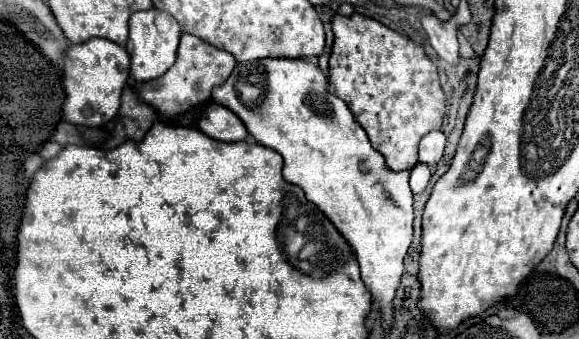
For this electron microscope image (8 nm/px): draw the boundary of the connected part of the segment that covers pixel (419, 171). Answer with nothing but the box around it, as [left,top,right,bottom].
[409,163,429,193]

